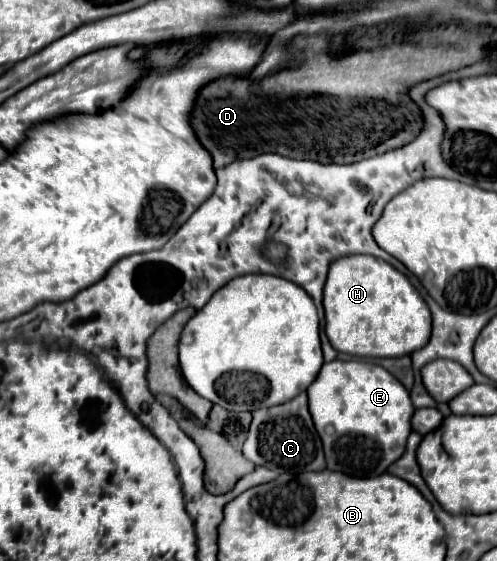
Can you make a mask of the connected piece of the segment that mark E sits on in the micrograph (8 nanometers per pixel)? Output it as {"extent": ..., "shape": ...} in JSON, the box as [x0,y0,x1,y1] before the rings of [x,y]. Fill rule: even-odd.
{"extent":[307,360,415,478],"shape":[[[333,360],[329,364],[323,364],[317,380],[311,384],[311,388],[307,388],[307,394],[309,394],[309,412],[313,416],[317,434],[323,444],[327,470],[345,472],[347,476],[355,478],[373,478],[385,474],[387,468],[403,456],[407,436],[411,434],[411,416],[415,408],[403,384],[395,376],[391,376],[385,368],[357,360],[349,362]]]}

